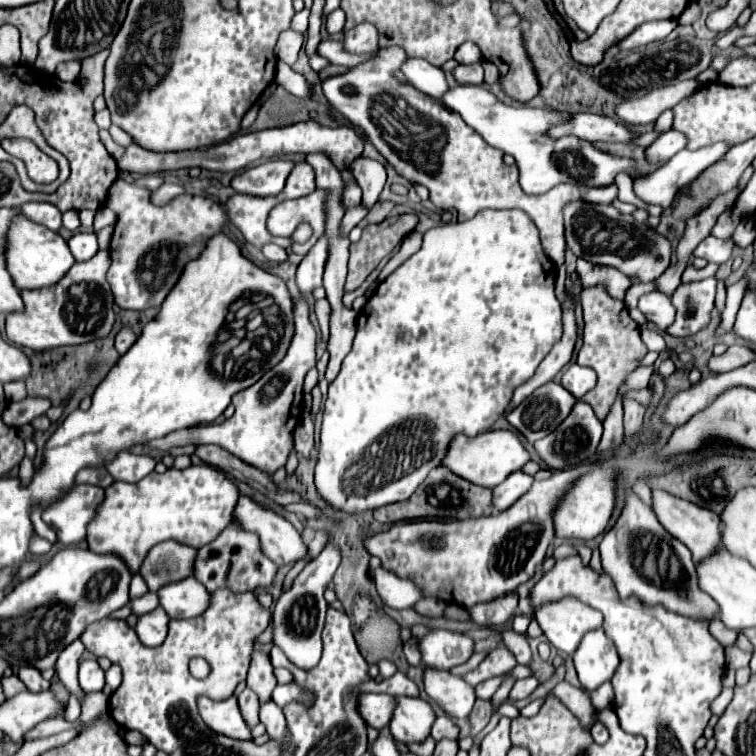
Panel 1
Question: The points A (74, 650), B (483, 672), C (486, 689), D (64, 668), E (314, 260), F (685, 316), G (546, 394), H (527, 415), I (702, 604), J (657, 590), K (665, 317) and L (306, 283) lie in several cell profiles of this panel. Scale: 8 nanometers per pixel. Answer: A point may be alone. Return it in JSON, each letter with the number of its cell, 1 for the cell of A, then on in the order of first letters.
{"A":1,"B":2,"C":3,"D":1,"E":4,"F":5,"G":6,"H":6,"I":7,"J":7,"K":8,"L":4}

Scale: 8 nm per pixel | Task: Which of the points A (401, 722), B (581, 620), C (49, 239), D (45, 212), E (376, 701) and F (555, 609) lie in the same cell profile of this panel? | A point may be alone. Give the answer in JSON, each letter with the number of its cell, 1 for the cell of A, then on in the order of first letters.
{"A":1,"B":2,"C":3,"D":4,"E":5,"F":2}

